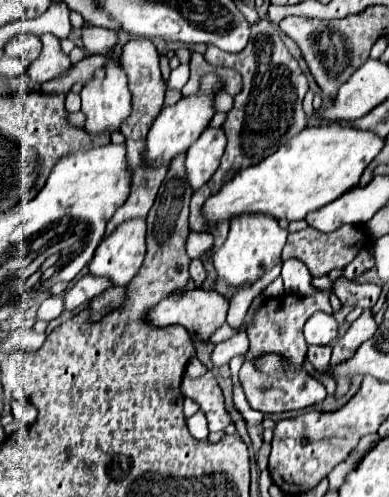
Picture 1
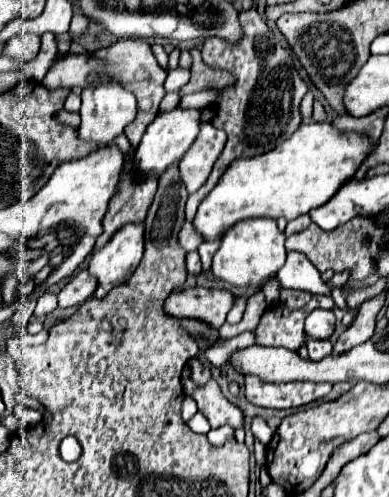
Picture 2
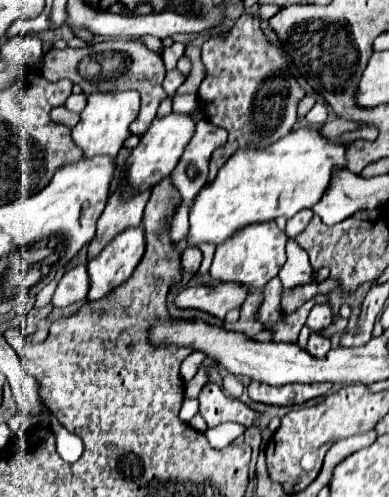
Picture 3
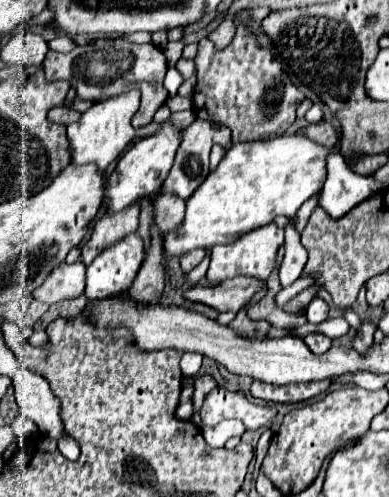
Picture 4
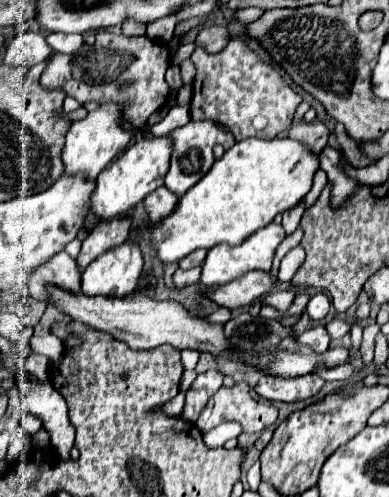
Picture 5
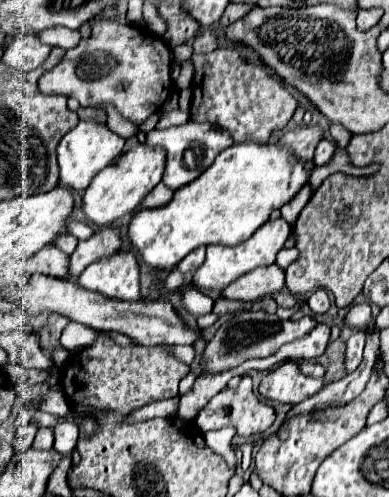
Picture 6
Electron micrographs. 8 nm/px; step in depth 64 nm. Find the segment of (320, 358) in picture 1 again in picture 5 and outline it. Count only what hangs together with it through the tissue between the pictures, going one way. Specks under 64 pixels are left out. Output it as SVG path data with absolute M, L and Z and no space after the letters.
M316 326L316 328L306 330L302 336L298 336L298 340L302 344L308 344L318 354L326 352L330 346L330 338L328 338L328 332L324 326Z

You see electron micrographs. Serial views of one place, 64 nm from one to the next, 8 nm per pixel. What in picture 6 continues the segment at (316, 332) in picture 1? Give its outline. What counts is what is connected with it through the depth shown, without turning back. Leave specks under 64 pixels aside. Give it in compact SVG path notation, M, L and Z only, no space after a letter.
M316 290L316 292L308 298L308 306L310 306L312 314L316 314L316 316L328 312L328 308L330 308L330 298L328 298L326 290Z

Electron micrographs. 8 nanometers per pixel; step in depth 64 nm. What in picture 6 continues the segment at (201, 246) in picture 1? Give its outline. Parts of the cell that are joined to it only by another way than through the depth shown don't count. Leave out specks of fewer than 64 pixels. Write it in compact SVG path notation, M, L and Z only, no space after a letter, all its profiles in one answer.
M158 184L144 200L142 200L142 208L160 208L160 206L166 206L168 200L172 200L174 192L170 188L166 188L164 184Z

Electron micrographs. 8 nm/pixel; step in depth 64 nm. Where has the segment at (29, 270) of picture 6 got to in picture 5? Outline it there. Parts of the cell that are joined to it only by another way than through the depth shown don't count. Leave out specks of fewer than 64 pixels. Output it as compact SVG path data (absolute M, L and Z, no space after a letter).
M60 252L28 278L26 288L32 298L44 302L48 284L66 292L80 292L80 276L82 270L76 264L76 260L72 260L66 252Z

